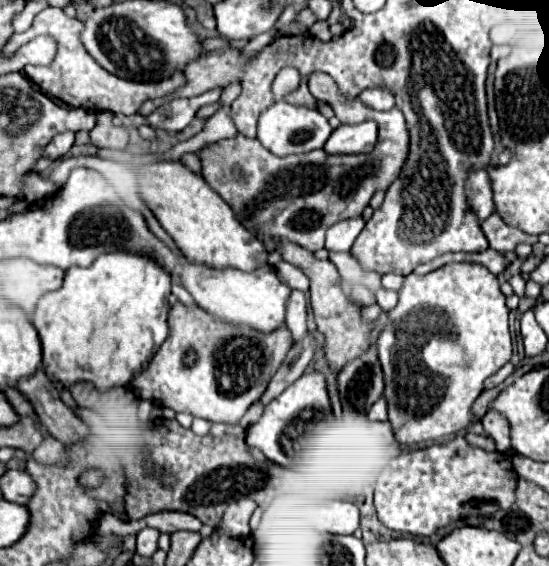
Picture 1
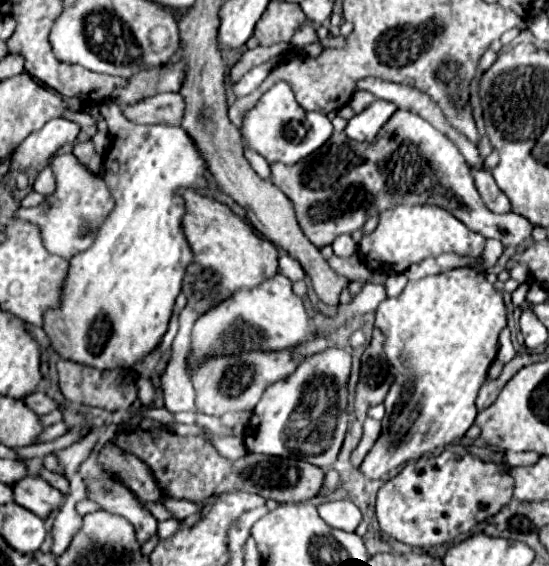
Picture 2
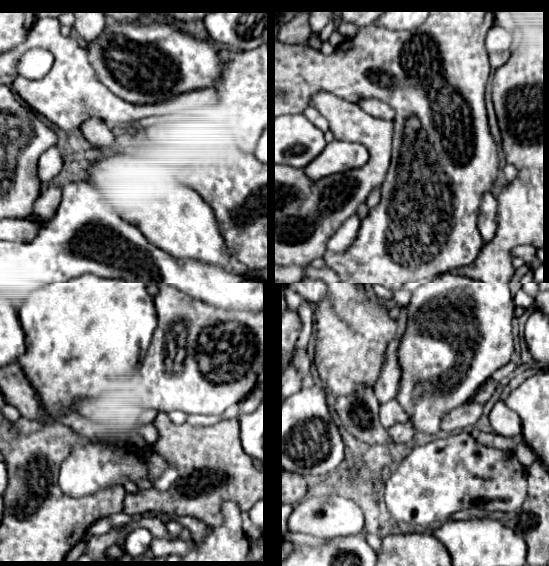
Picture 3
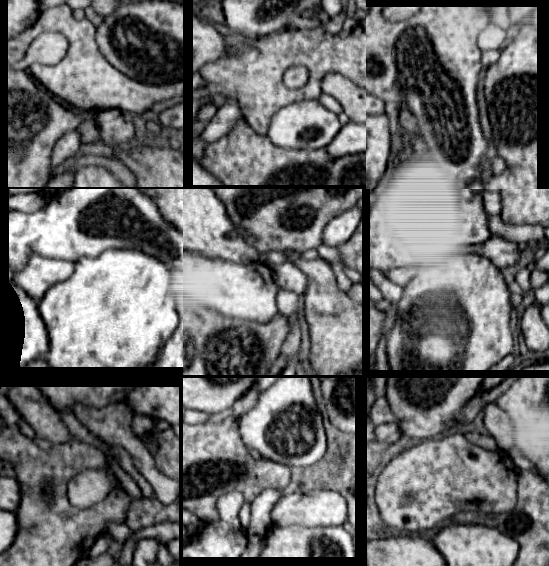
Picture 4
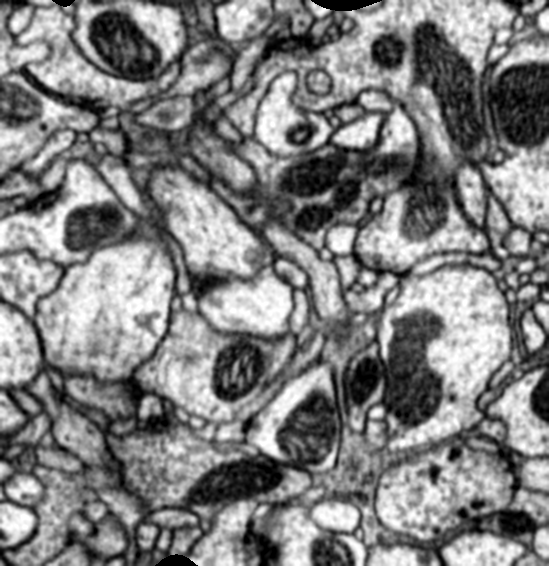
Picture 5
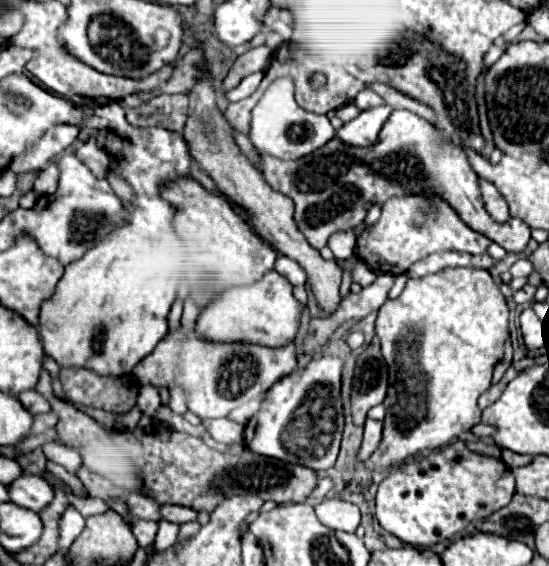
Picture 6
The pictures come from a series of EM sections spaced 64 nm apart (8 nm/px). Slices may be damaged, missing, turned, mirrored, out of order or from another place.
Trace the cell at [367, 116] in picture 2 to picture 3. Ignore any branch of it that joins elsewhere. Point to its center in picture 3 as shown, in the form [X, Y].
[340, 157]

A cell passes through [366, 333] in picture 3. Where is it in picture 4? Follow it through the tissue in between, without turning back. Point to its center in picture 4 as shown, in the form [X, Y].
[341, 332]

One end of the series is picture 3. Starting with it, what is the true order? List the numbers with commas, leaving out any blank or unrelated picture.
3, 4, 1, 5, 6, 2

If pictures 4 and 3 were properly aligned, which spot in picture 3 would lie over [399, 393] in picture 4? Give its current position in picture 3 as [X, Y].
[406, 392]

